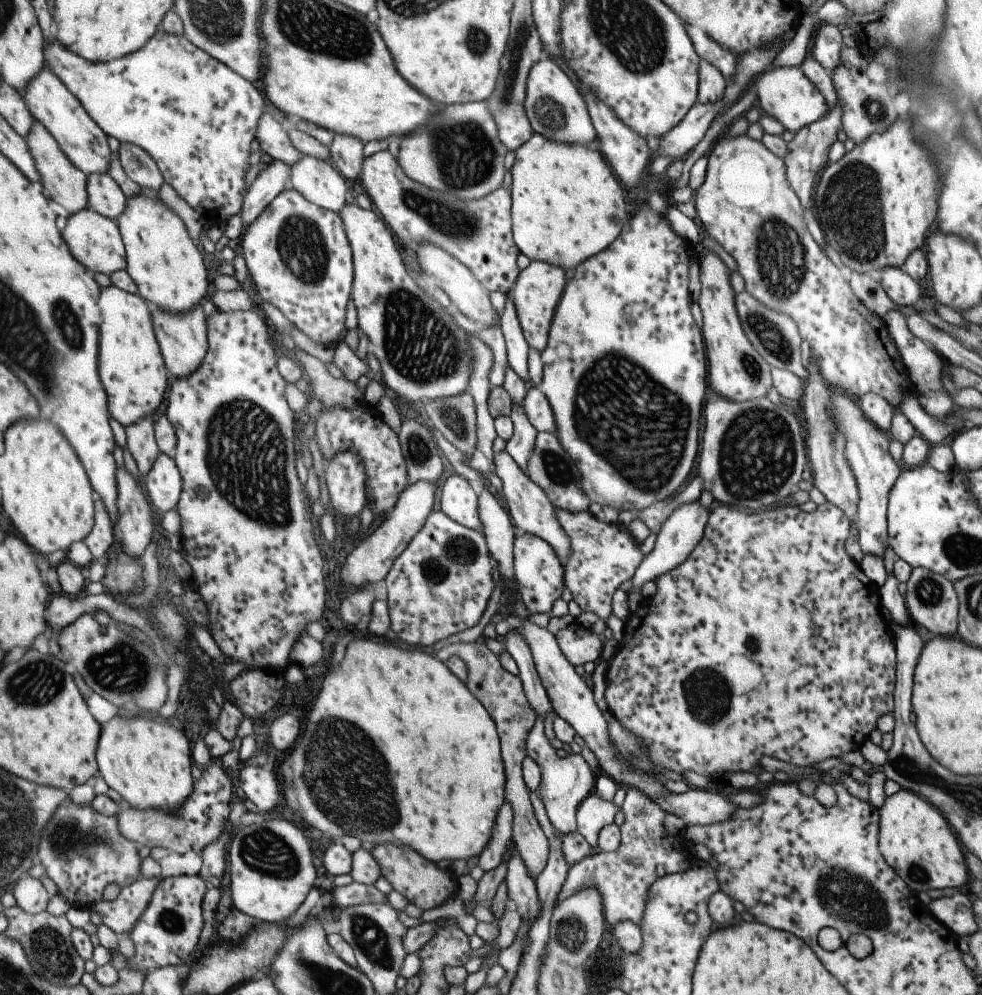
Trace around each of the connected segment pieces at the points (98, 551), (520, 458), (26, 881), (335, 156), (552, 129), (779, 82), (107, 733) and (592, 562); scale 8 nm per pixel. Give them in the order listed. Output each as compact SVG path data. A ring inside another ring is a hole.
M103 498L97 499L97 520L92 533L84 540L91 552L95 555L95 560L103 563L107 558L109 548L116 544L115 525L111 522L112 516L104 503Z
M511 403L508 417L512 420L512 435L505 441L504 449L524 472L536 430L529 424L522 405Z
M26 874L14 887L13 894L16 896L18 906L32 915L45 912L49 899L52 897L49 896L49 892L41 880Z
M334 133L328 146L333 167L353 187L364 159L363 145L354 136Z
M543 55L529 67L524 88L523 106L532 132L542 134L548 140L585 145L596 138L581 92L573 86L573 82L569 80L565 72L560 70L549 57Z
M777 65L767 68L763 74L755 78L753 88L755 88L755 101L760 106L761 112L776 118L783 125L784 130L795 133L827 114L823 97L807 77L803 76L799 67Z
M116 716L107 722L100 723L101 736L97 751L97 760L101 776L110 788L118 792L123 802L138 809L163 809L176 813L180 806L191 796L194 782L191 776L191 744L185 732L177 730L171 724L161 724L151 718Z
M554 508L554 515L570 544L563 564L564 586L583 612L591 612L605 623L612 612L613 593L621 582L633 576L641 562L643 555L639 552L639 544L633 542L626 528L617 522L602 523L588 509L568 511Z

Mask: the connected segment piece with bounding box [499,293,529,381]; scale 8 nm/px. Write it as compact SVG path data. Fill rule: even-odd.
M506 296L503 312L500 313L500 329L506 346L506 362L512 371L524 381L528 378L528 344L523 336L514 307L514 302Z

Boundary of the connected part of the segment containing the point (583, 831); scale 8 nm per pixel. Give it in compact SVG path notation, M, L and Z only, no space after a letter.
M589 793L576 810L576 831L590 846L591 852L598 852L597 833L602 826L619 822L620 807L604 801L595 793Z

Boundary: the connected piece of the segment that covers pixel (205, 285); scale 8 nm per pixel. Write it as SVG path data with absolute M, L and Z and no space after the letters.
M147 190L128 197L128 206L117 220L128 254L128 271L149 305L164 311L189 312L200 305L209 292L209 272L185 221L159 193Z

